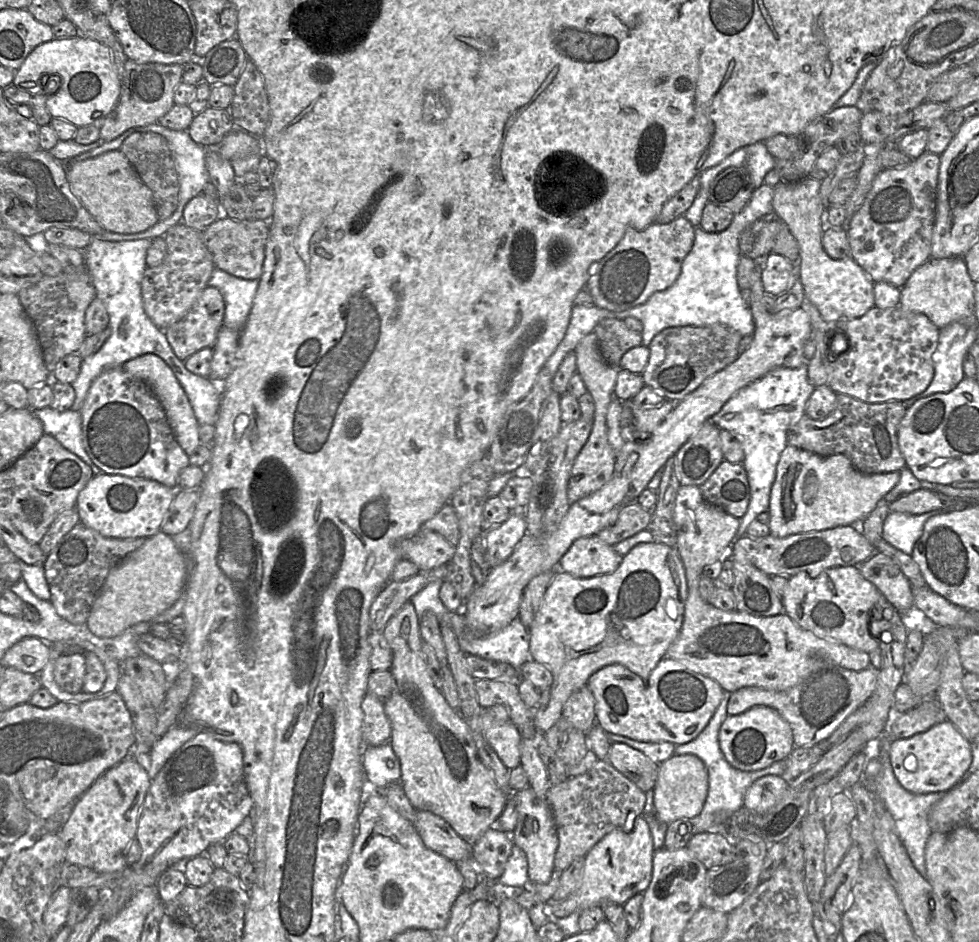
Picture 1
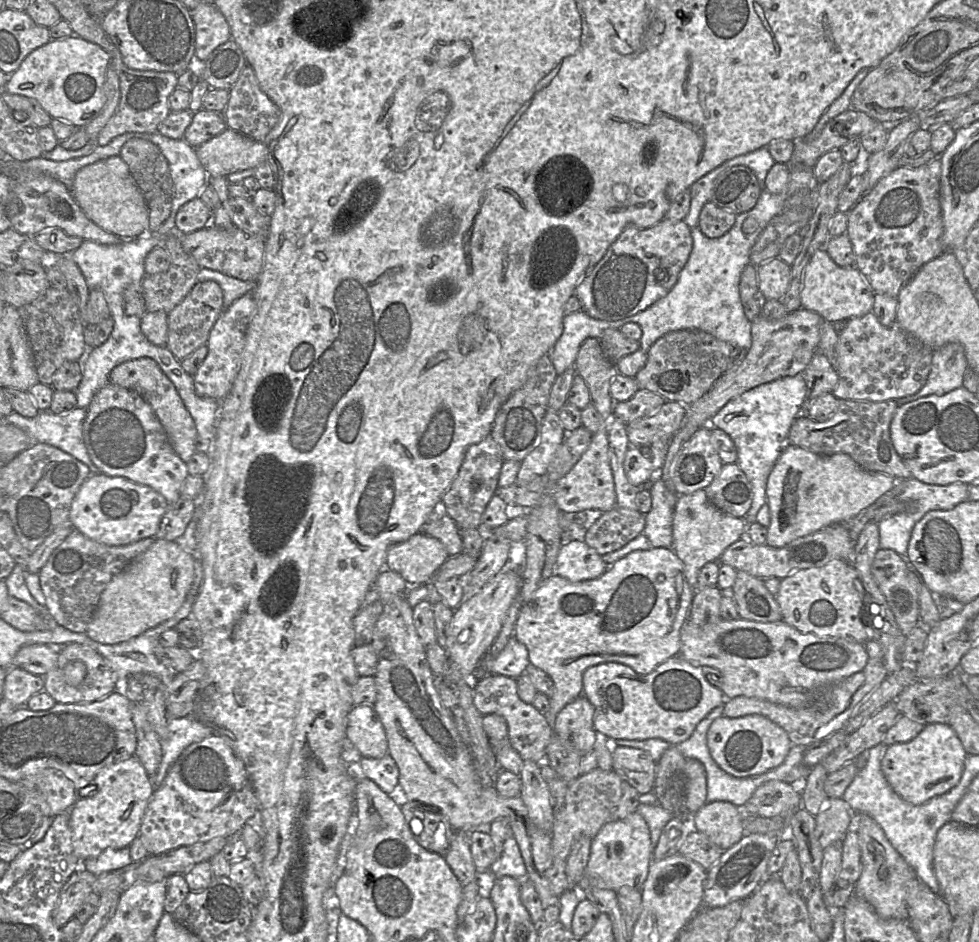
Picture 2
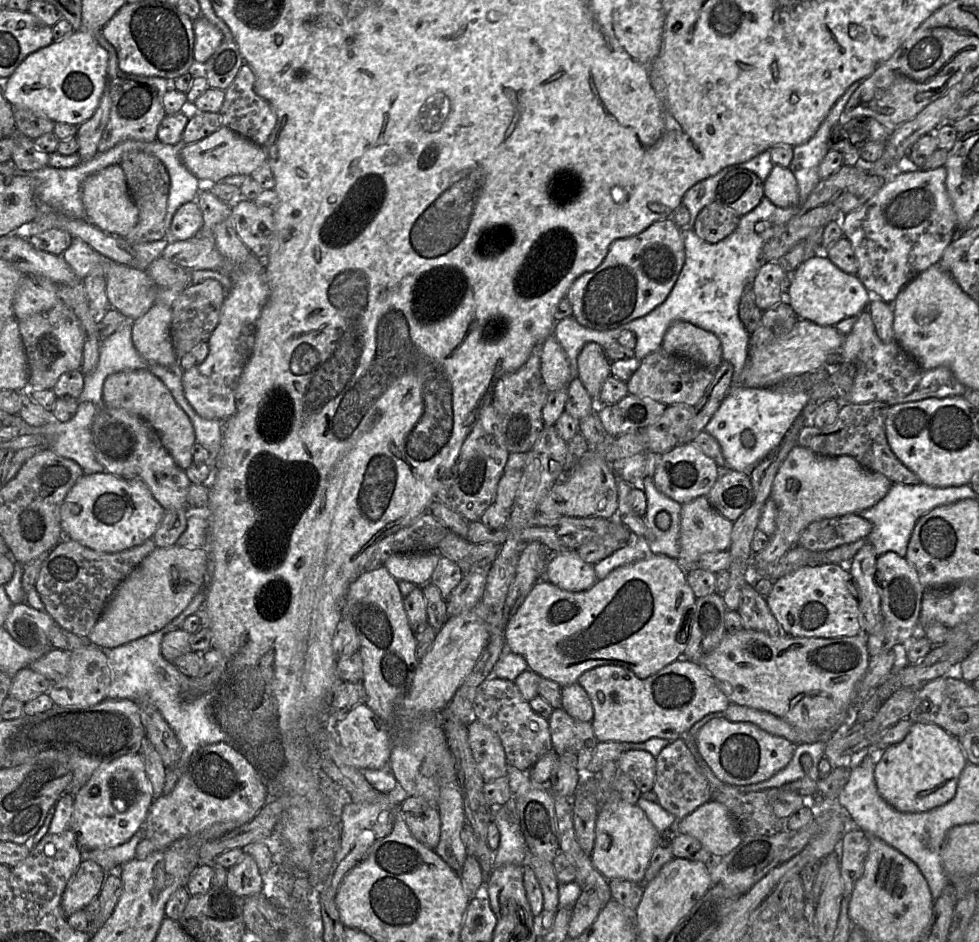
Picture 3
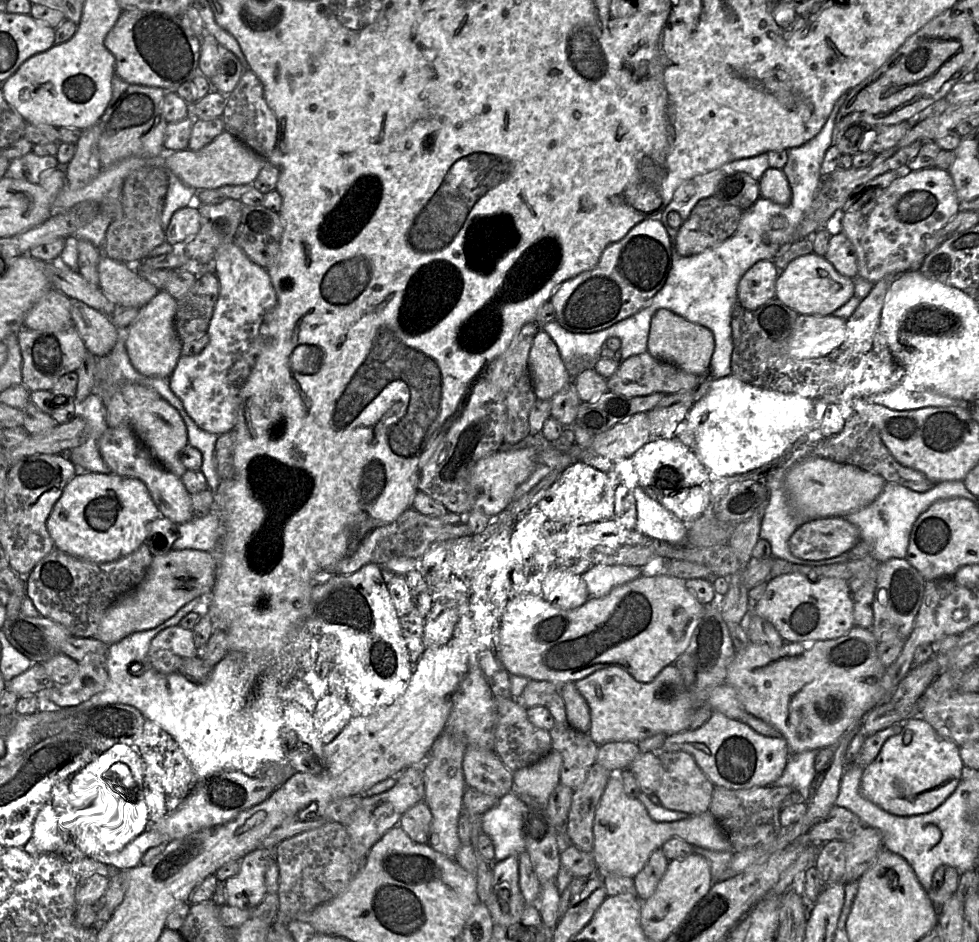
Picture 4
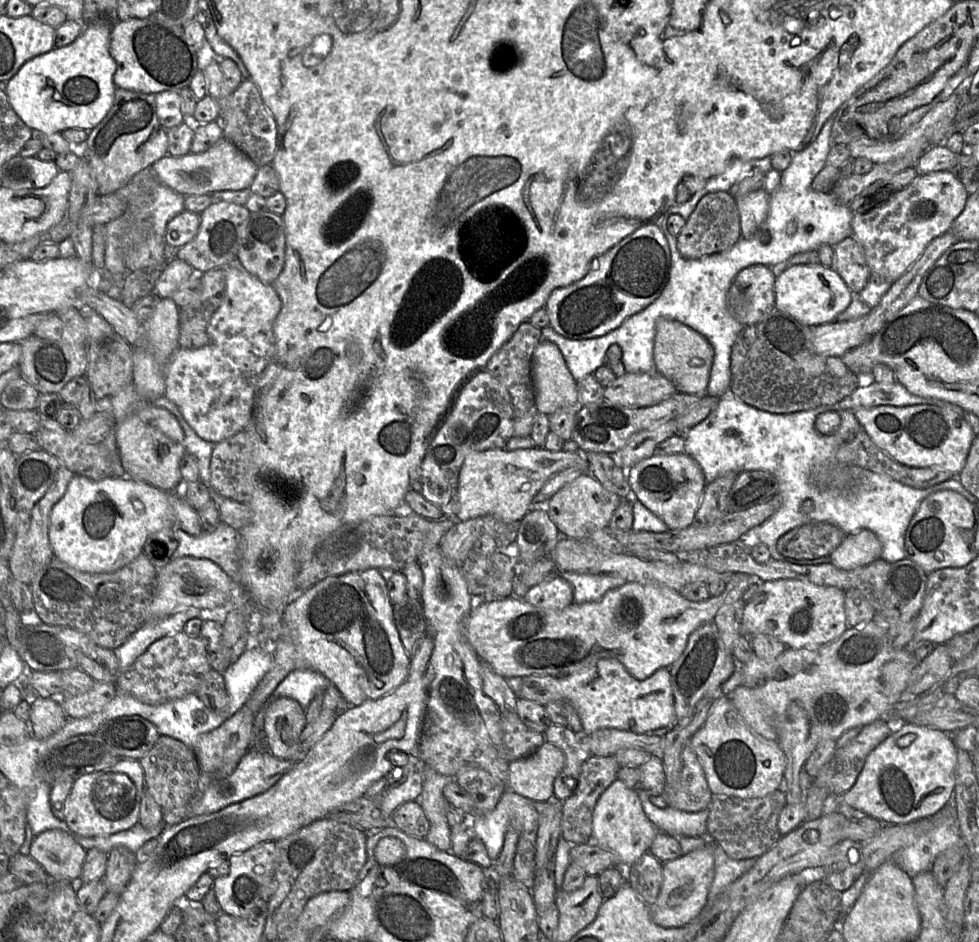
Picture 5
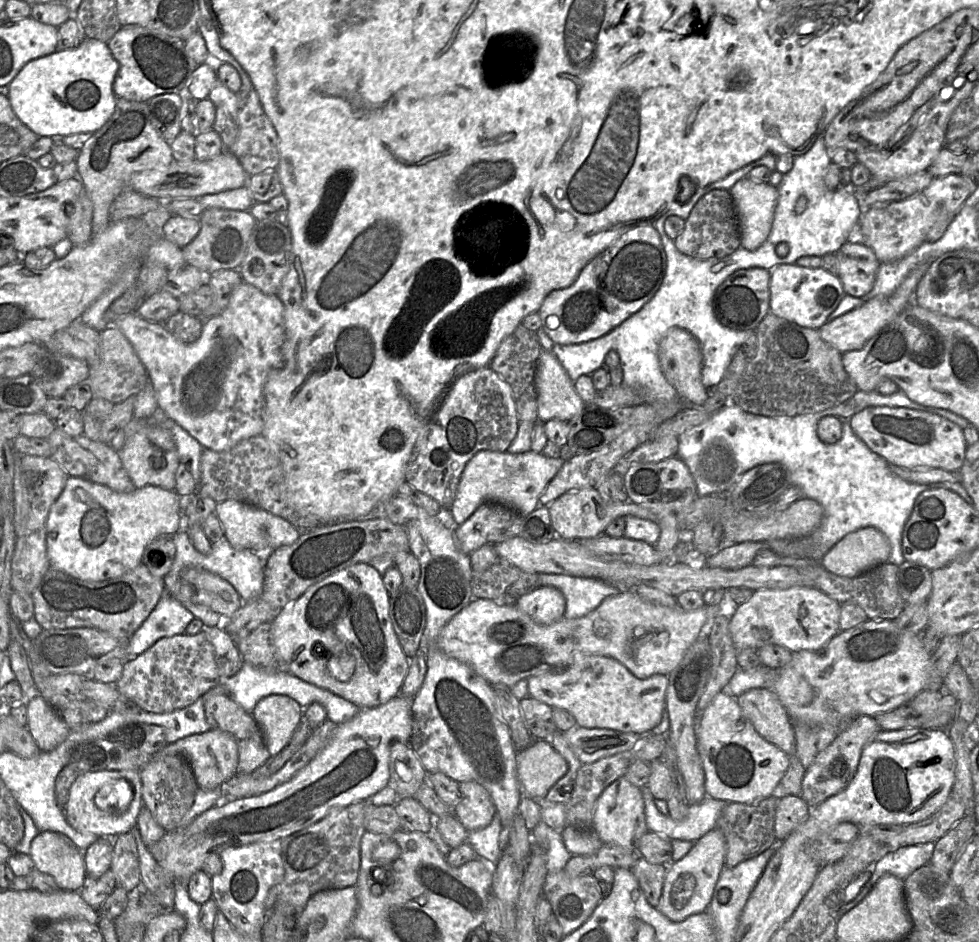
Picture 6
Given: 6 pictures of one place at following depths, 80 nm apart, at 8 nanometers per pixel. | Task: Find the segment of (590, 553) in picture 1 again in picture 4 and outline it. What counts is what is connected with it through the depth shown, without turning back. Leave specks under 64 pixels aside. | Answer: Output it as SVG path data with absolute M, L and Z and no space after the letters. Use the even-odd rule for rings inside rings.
M553 568L543 579L540 595L557 602L572 602L580 606L588 598L581 575L574 569Z

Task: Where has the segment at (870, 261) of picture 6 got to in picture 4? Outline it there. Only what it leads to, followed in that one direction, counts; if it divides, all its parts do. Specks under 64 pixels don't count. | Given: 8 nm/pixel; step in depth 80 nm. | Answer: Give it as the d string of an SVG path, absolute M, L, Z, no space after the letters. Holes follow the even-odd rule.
M843 232L832 236L825 257L846 278L853 281L860 277L860 262L856 249Z

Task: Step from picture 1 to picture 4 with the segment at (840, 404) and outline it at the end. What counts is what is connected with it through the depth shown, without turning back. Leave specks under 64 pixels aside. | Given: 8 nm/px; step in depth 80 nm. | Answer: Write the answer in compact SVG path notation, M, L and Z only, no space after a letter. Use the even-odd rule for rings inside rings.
M854 410L851 416L845 420L840 432L824 436L819 430L811 430L806 437L798 438L795 448L837 462L854 465L882 476L886 482L898 483L917 492L927 491L937 484L920 471L899 463L883 443L879 431L871 420L865 414Z

